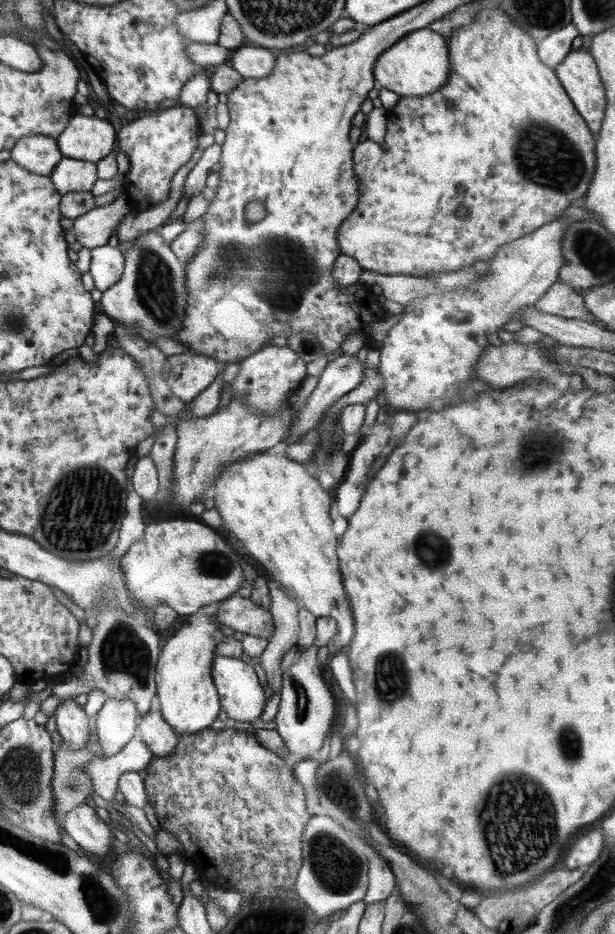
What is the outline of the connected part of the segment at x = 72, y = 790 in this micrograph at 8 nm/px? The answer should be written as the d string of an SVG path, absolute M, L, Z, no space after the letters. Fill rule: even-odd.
M95 732L94 736L92 736L89 742L82 748L72 748L63 740L58 751L54 753L54 774L51 778L51 786L54 792L55 817L60 826L63 826L66 813L69 810L76 808L79 804L91 803L91 797L94 796L95 793L92 790L93 784L88 773L85 771L85 766L87 766L95 756L105 756Z

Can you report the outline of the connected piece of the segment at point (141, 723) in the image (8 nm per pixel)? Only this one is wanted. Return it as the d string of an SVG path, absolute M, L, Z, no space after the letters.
M156 706L138 719L137 730L143 743L158 756L168 756L178 744L178 734L162 718Z

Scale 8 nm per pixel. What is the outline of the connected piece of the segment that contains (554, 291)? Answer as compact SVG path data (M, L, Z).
M557 280L539 299L536 308L542 313L597 324L596 318L586 310L584 304L582 293L577 293L569 284Z

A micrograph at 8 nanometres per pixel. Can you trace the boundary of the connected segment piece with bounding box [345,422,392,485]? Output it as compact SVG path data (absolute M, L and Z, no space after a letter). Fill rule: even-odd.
M376 422L372 434L362 436L359 444L350 453L351 458L345 480L355 485L366 482L370 466L382 454L382 450L388 446L390 436L392 436L390 426Z

